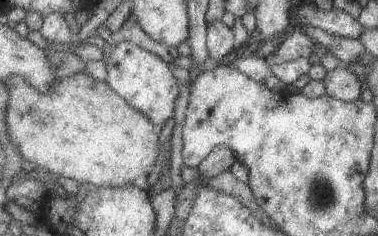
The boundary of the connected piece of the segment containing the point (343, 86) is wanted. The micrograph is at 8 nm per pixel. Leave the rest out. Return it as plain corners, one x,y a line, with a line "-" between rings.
342,64
327,72
324,78
326,94
347,102
361,98
362,83
355,73

